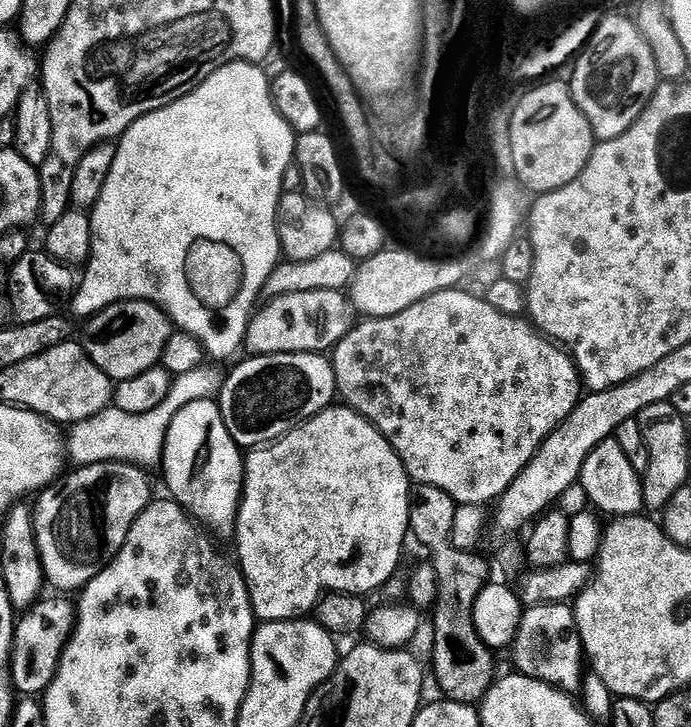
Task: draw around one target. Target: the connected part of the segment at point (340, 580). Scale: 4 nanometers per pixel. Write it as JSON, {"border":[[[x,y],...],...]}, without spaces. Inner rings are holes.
{"border":[[[329,406],[318,415],[298,425],[278,440],[267,446],[261,446],[247,453],[244,461],[244,489],[240,502],[239,516],[236,522],[234,543],[240,555],[239,571],[248,582],[248,593],[252,599],[252,609],[257,621],[298,620],[315,613],[326,594],[348,592],[351,596],[364,596],[376,592],[400,568],[400,555],[404,552],[404,543],[410,540],[412,527],[413,481],[404,469],[400,456],[390,446],[390,442],[376,429],[365,416],[359,416],[353,408],[347,406]]]}

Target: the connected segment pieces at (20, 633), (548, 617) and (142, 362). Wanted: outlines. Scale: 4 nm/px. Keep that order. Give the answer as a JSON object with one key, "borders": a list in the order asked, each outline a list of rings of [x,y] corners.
{"borders":[[[[41,599],[19,617],[16,625],[16,637],[12,639],[12,684],[15,691],[17,693],[24,692],[20,694],[25,697],[32,698],[37,694],[47,692],[48,687],[52,685],[52,679],[56,677],[64,648],[67,647],[68,641],[72,638],[72,630],[76,626],[76,608],[73,601],[72,604],[68,601],[71,599],[60,599],[64,600]]],[[[571,603],[533,604],[523,609],[520,629],[511,646],[512,664],[521,676],[529,676],[553,684],[563,692],[579,693],[586,679],[586,653],[580,627],[576,625],[576,609]]],[[[117,300],[109,308],[103,308],[87,321],[82,343],[86,354],[113,382],[129,380],[146,370],[157,367],[163,361],[166,342],[172,337],[174,325],[164,309],[149,300]]]]}

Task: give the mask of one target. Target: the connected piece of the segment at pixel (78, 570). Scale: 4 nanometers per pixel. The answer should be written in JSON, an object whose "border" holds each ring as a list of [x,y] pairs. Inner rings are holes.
{"border":[[[119,462],[86,464],[72,471],[63,477],[62,482],[45,488],[35,497],[34,546],[40,552],[40,565],[44,568],[47,583],[51,587],[53,584],[54,587],[61,588],[64,591],[61,593],[64,594],[82,590],[97,574],[106,570],[106,566],[112,564],[113,558],[120,553],[122,546],[126,546],[134,522],[148,509],[148,505],[154,499],[152,480],[148,477],[151,475],[139,464],[121,464]]]}

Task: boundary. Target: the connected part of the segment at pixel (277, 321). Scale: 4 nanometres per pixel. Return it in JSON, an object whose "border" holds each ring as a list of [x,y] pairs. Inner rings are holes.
{"border":[[[330,290],[286,294],[269,299],[267,303],[253,315],[248,324],[246,348],[252,356],[295,352],[331,353],[336,343],[354,326],[358,316],[351,299],[344,292]]]}

